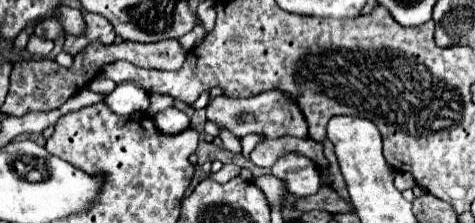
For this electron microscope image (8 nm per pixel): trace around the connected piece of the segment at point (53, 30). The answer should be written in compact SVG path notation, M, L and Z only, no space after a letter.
M46 18L46 20L42 20L42 22L36 26L36 30L34 30L36 36L40 36L40 38L50 38L50 40L56 40L62 32L64 32L64 30L62 30L62 26L58 24L56 18Z

